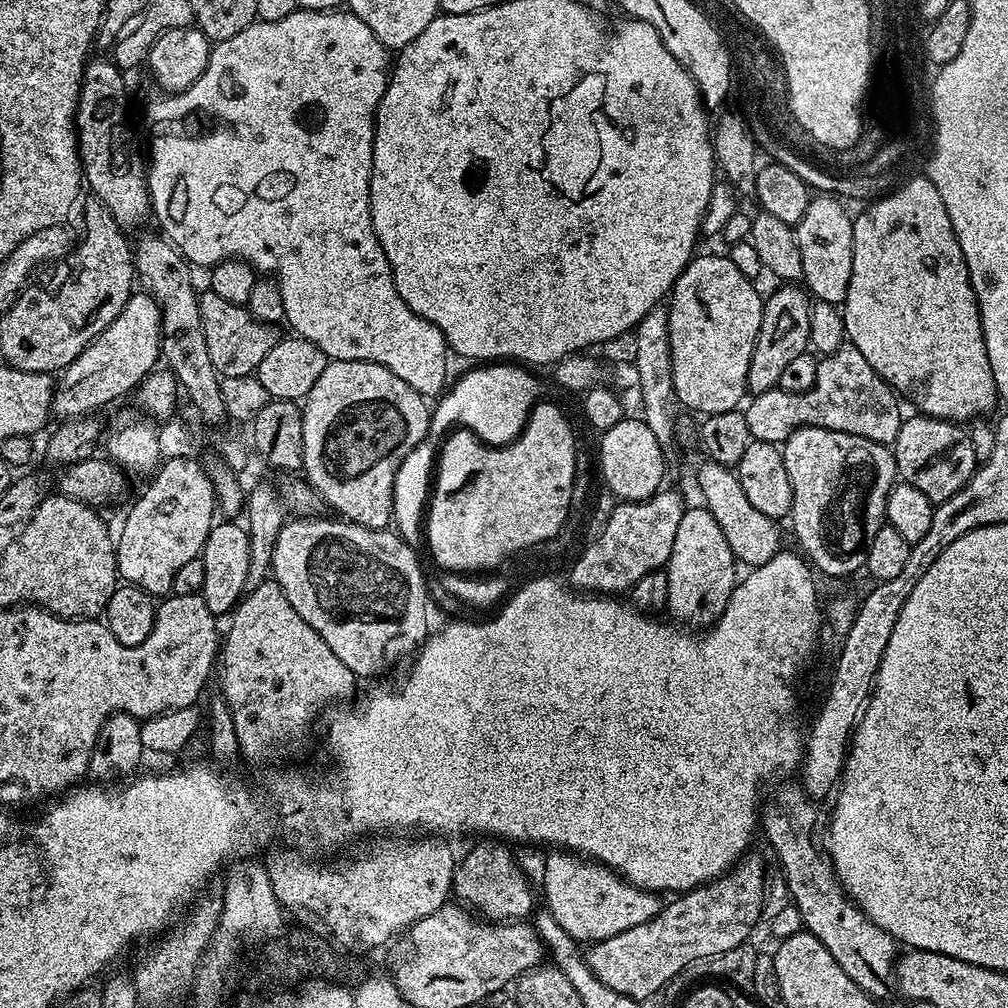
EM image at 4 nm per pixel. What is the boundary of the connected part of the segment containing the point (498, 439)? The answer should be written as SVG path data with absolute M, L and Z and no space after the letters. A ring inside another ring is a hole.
M496 362L478 366L466 373L436 402L429 417L428 431L444 438L453 426L468 429L484 443L506 446L523 431L528 415L540 394L537 380L529 369L510 362ZM456 424L456 425L452 425Z

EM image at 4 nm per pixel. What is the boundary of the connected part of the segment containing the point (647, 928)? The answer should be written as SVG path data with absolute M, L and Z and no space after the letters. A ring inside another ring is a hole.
M755 850L749 851L747 854L740 857L735 864L732 865L728 871L723 872L717 880L713 880L711 884L702 884L698 888L692 889L690 892L683 893L673 904L665 903L660 909L660 913L654 918L650 918L646 922L642 922L638 926L630 926L630 930L622 930L622 934L614 934L605 940L595 941L591 945L592 948L587 950L586 959L590 970L597 976L598 980L610 987L611 990L617 991L618 994L626 995L636 1001L647 1001L647 996L652 996L656 991L663 989L669 980L672 980L682 971L686 966L690 966L695 960L705 960L714 954L726 954L726 950L734 950L734 946L745 943L749 939L748 936L752 932L752 927L759 922L760 918L765 915L764 902L765 902L765 889L766 889L766 871L764 872L764 860L759 856Z

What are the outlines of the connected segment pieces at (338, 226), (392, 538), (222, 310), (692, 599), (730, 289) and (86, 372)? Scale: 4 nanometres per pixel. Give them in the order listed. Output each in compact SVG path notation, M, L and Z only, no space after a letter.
M298 10L294 14L290 14L278 22L266 22L262 20L252 23L248 28L242 30L241 33L235 34L226 41L217 43L215 47L209 51L208 65L206 66L206 70L198 78L198 82L194 82L189 88L185 88L182 92L160 94L157 100L149 102L148 120L152 125L148 128L148 144L152 147L152 160L150 156L150 163L146 168L148 173L148 193L152 199L152 214L155 223L160 223L161 229L159 228L159 231L171 241L176 251L188 261L189 265L195 266L197 269L200 267L205 268L205 270L211 270L224 261L244 261L249 267L255 269L257 273L267 274L269 277L274 278L274 281L281 290L282 306L285 307L284 320L286 324L292 327L291 331L295 333L295 335L301 336L304 340L314 342L314 346L318 346L318 350L322 350L328 355L329 361L365 360L366 362L374 362L378 366L386 366L386 370L390 370L390 374L398 374L398 378L402 378L402 382L406 382L406 386L413 388L419 396L436 398L445 391L446 385L449 383L448 356L450 357L450 349L448 343L442 334L442 330L438 330L438 326L426 322L426 318L414 314L414 310L410 310L410 306L406 306L406 302L402 302L402 294L398 294L398 286L394 286L390 262L386 258L386 254L382 250L382 246L374 234L374 226L370 218L370 178L372 177L372 143L376 137L376 107L379 106L380 100L384 96L384 87L388 85L389 75L389 49L385 48L382 42L378 42L378 38L374 38L374 30L370 30L370 26L366 26L366 22L362 22L362 18L358 18L350 11L333 10L331 12L305 12L303 10Z
M292 518L285 523L278 542L274 542L271 579L357 678L380 676L395 660L411 657L430 635L426 572L420 569L417 549L408 546L395 531L367 528L343 518L320 519Z
M201 291L198 299L202 330L206 330L206 350L210 350L210 362L214 362L217 372L230 378L253 375L262 358L282 339L280 328L256 320L245 305L224 301L214 291Z
M704 506L685 507L682 522L678 522L678 534L674 537L674 550L670 550L670 558L666 565L668 574L666 608L667 611L672 611L671 619L684 626L715 624L726 610L738 583L736 568L738 568L736 556L713 514Z
M724 254L724 256L697 255L685 266L682 275L676 279L676 285L672 287L666 309L669 320L669 352L672 355L673 390L675 399L679 403L681 400L686 407L693 408L694 411L700 412L699 414L713 416L723 412L735 412L741 407L742 401L745 399L748 392L748 371L752 365L752 355L754 354L754 346L758 338L758 330L762 326L762 310L764 309L765 301L765 297L762 295L762 292L760 296L759 290L755 288L756 286L753 281L746 278L746 274L742 274L742 270L738 270L738 266L734 266L731 255Z
M133 291L122 314L118 314L118 318L114 318L114 322L106 326L106 330L102 330L102 334L98 334L98 338L94 338L94 342L90 342L90 346L63 369L59 377L61 380L54 388L55 415L60 418L84 418L96 414L94 412L103 404L112 404L119 396L138 389L160 359L160 308L156 299L147 292Z

